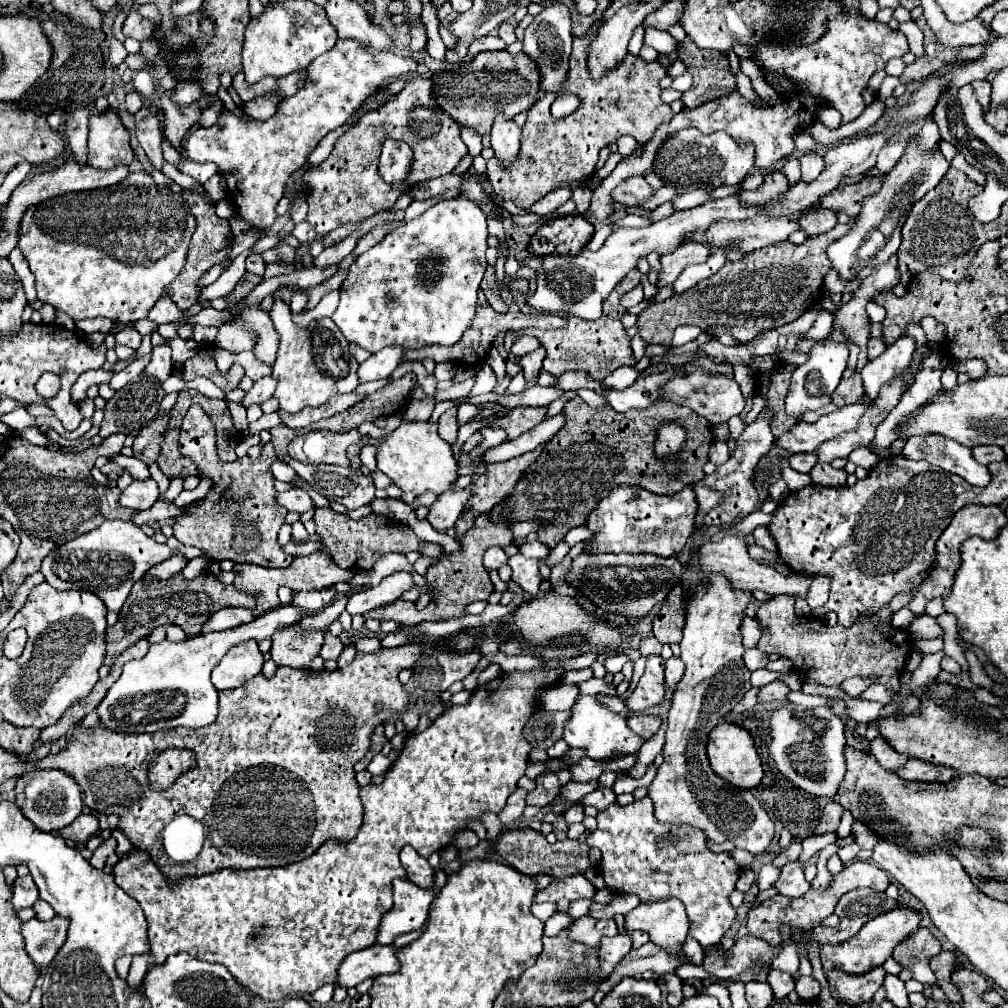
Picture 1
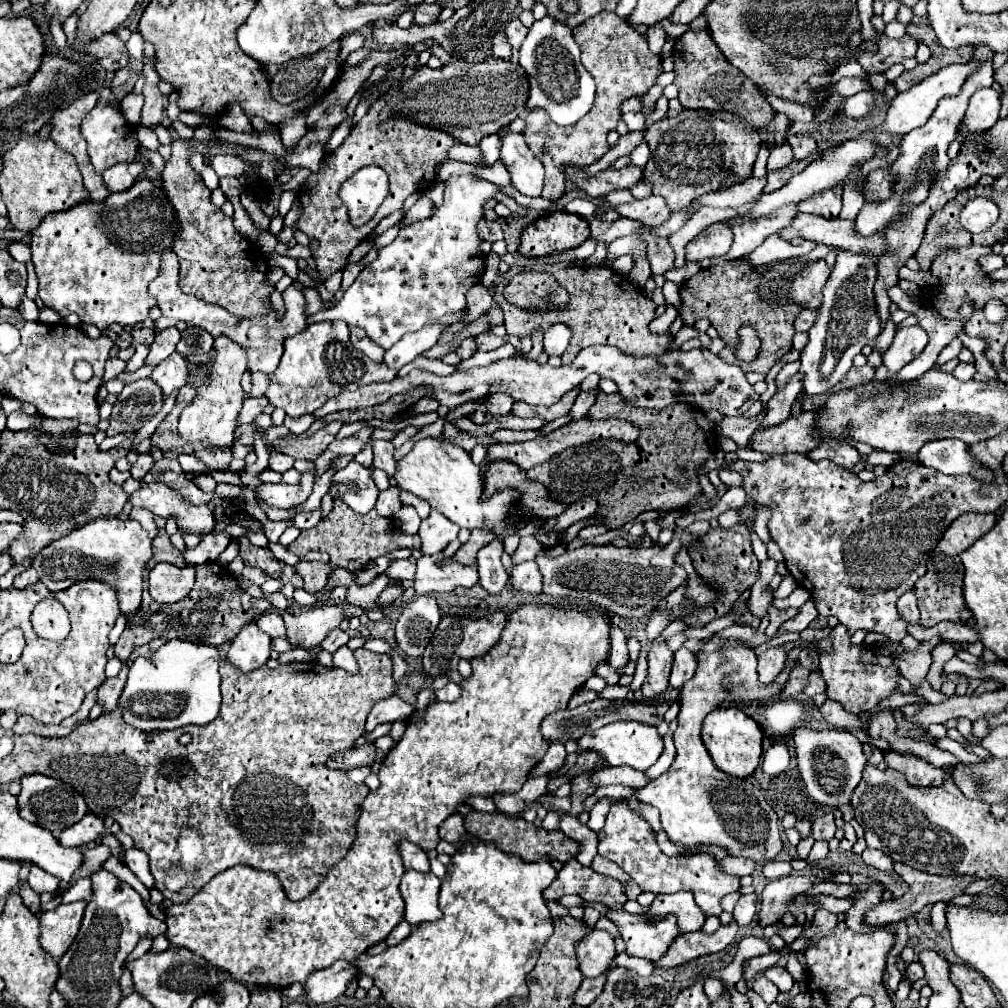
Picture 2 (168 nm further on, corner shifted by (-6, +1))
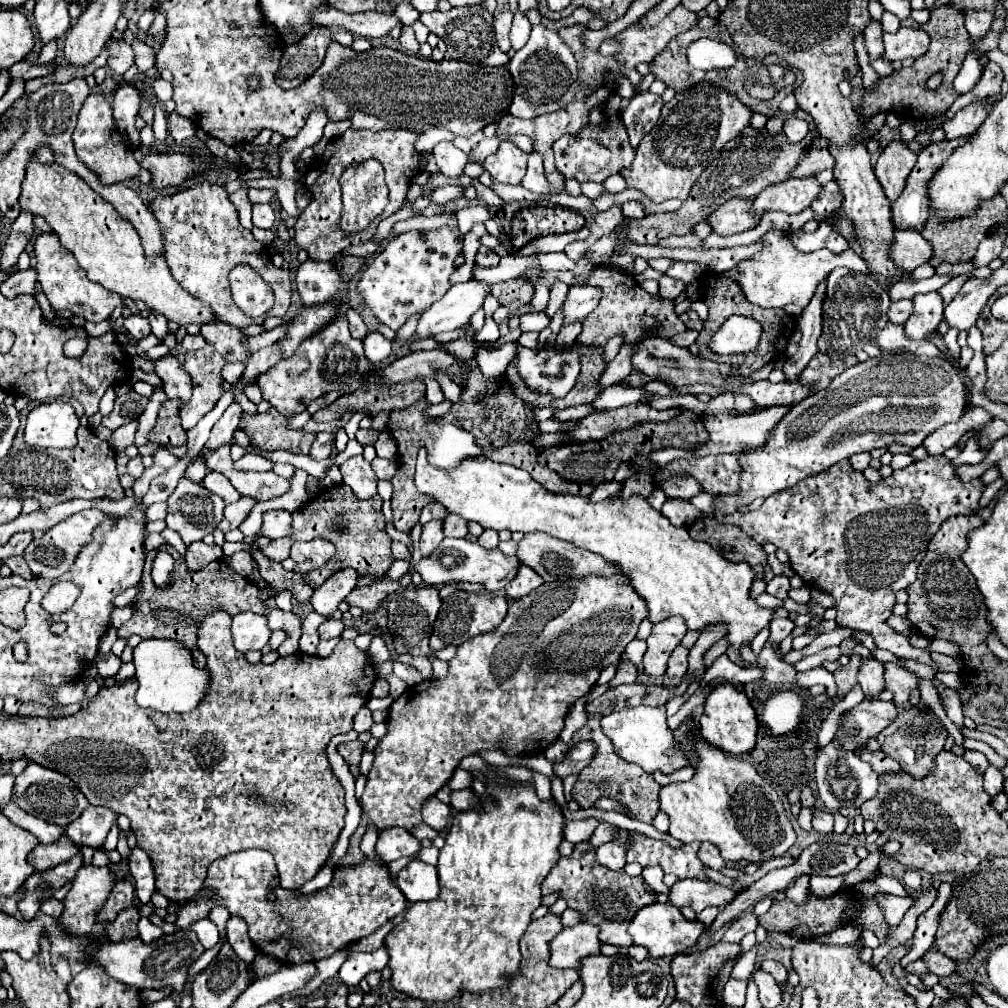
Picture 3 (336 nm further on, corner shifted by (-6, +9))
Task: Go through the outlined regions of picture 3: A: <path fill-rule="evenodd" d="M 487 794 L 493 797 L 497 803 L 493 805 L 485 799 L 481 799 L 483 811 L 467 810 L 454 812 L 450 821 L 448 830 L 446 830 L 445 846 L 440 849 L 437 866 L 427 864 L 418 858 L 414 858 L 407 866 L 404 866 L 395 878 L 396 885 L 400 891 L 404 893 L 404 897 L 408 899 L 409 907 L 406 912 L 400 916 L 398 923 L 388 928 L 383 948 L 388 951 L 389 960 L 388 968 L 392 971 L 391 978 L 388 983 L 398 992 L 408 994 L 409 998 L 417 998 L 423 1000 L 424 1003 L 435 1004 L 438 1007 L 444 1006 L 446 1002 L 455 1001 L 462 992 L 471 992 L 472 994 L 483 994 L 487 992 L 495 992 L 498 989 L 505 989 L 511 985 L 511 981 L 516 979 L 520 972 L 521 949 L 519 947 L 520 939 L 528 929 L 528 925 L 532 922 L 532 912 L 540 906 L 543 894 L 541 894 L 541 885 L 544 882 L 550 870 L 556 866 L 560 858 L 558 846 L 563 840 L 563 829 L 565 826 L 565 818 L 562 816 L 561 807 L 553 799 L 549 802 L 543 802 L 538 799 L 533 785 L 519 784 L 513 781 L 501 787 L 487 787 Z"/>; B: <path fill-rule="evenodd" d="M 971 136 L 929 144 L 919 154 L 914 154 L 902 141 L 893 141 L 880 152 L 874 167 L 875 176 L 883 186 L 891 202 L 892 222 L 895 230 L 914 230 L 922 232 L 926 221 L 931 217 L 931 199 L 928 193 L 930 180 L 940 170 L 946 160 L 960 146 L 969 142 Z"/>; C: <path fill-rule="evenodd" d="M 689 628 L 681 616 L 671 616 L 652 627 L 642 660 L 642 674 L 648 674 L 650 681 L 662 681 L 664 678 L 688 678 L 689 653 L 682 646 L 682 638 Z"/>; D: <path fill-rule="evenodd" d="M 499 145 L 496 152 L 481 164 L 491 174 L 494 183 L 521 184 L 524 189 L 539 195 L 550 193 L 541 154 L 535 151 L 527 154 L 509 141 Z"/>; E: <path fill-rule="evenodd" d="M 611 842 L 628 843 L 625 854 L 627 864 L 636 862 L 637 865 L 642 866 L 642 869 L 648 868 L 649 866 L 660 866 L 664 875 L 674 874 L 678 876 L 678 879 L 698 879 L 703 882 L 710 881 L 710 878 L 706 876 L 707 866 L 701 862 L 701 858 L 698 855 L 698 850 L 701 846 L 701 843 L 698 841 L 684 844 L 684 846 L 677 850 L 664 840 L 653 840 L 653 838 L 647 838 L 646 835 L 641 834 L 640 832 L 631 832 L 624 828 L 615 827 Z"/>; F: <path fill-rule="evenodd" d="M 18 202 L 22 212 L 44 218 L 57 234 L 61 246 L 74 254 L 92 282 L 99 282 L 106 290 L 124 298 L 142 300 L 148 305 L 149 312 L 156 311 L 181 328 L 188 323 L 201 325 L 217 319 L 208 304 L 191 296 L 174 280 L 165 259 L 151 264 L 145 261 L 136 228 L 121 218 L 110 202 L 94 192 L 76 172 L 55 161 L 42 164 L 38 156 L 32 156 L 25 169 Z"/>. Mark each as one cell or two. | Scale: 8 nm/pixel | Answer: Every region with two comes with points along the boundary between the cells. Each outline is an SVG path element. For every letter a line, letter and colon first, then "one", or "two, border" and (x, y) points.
A: two, border (437, 866), (437, 897), (434, 900), (420, 900), (409, 905)
B: two, border (917, 154), (915, 164), (905, 180), (903, 189), (891, 203)
C: two, border (680, 644), (671, 652), (667, 659), (666, 677)
D: two, border (528, 154), (526, 168), (520, 180), (521, 183)
E: one
F: one

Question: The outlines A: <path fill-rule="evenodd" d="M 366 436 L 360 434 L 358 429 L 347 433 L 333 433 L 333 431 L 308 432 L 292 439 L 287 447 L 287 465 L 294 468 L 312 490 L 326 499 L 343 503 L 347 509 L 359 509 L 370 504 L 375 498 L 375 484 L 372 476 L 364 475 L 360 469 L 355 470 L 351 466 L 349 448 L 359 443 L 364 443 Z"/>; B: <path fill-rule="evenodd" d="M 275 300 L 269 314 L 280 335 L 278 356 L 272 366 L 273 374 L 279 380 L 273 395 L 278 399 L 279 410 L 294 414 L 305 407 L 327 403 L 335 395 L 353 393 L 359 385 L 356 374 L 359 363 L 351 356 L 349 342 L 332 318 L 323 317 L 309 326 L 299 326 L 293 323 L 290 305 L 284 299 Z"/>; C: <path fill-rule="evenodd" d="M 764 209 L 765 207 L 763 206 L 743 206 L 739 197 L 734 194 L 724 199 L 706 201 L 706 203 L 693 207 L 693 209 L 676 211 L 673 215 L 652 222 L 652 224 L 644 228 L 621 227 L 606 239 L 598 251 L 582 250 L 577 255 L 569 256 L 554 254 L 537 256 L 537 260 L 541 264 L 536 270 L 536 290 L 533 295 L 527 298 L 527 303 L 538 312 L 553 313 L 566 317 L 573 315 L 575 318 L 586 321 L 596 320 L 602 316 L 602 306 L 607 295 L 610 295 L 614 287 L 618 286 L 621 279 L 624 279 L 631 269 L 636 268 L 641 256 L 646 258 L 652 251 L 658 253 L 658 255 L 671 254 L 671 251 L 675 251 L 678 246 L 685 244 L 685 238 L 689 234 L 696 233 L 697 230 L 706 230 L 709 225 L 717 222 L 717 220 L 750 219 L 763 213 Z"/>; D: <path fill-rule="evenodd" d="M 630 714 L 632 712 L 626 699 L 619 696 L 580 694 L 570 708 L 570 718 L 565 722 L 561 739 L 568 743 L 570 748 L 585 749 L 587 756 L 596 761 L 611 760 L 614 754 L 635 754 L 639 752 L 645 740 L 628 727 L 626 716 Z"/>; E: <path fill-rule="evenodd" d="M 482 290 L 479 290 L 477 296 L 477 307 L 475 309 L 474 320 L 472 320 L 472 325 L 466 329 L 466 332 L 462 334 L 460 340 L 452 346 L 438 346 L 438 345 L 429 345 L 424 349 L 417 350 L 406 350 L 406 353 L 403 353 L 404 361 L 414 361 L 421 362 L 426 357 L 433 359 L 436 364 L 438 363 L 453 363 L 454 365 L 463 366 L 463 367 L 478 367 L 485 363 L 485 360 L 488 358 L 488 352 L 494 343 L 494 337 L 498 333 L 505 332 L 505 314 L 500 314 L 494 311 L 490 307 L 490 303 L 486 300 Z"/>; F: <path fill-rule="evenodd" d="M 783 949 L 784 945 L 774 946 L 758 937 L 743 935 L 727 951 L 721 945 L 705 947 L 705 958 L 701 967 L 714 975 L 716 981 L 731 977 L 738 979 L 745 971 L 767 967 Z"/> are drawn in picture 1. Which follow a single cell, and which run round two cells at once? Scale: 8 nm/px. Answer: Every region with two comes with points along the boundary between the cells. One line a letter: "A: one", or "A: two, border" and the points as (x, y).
A: two, border (289, 456), (303, 463), (331, 463), (351, 467)
B: one
C: one
D: two, border (594, 696), (615, 712), (625, 716)
E: one
F: one

